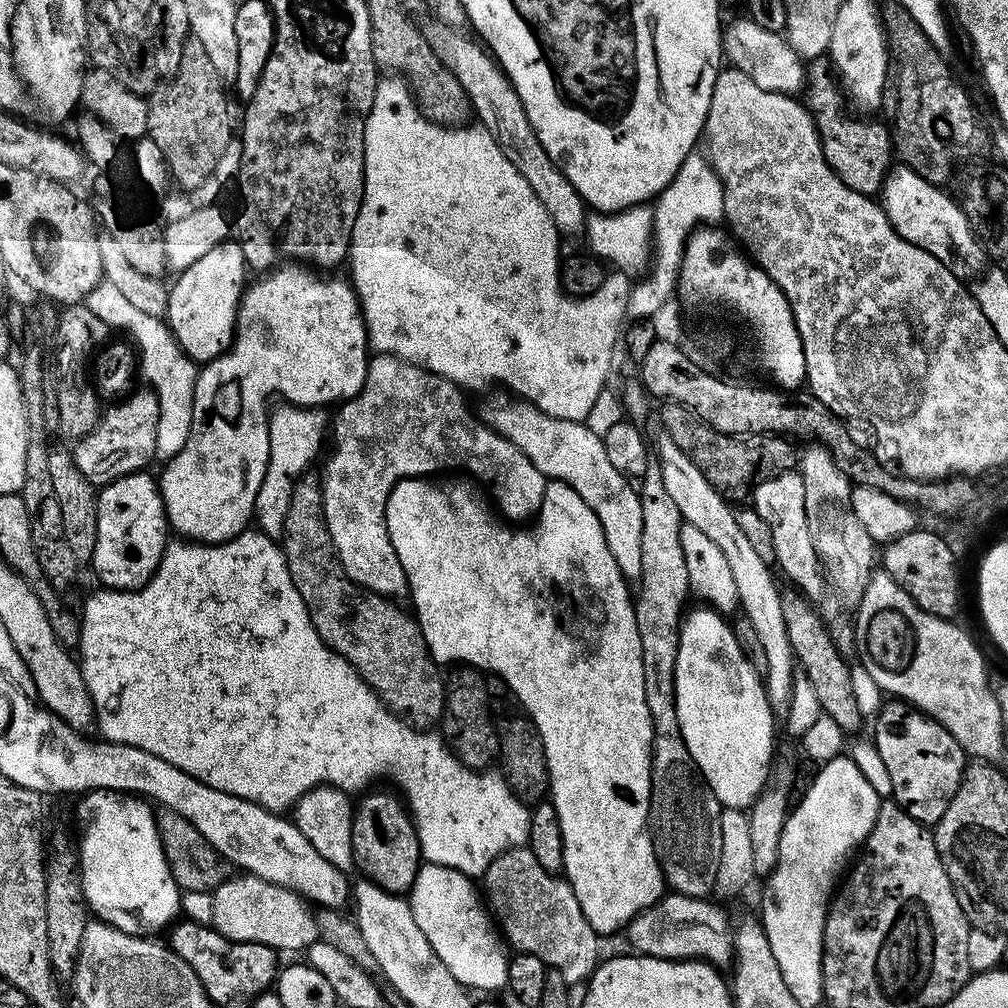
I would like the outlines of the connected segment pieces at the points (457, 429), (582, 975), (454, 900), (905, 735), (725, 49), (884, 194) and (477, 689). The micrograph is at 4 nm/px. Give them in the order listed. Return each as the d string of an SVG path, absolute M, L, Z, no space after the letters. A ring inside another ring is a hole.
M376 354L368 361L364 388L358 395L339 405L340 413L337 414L336 421L333 424L331 421L330 424L332 457L324 464L324 476L319 477L320 505L340 565L348 579L361 589L389 598L400 598L396 596L408 592L408 579L402 570L402 562L398 562L398 554L390 542L384 521L388 495L400 480L428 478L443 473L440 472L443 468L465 468L469 477L492 484L491 499L494 504L496 499L495 507L501 513L504 511L509 516L509 521L531 521L539 513L544 501L546 478L538 470L538 466L534 466L534 462L530 462L530 458L526 458L526 454L506 437L499 436L487 425L472 428L472 424L468 424L468 416L473 413L473 409L464 396L465 393L446 378L407 364L397 356ZM444 396L452 396L452 404L456 404L456 408L448 408L448 400L444 400Z
M512 848L497 856L484 871L482 883L487 907L497 925L505 923L503 931L507 943L511 947L513 944L517 953L535 952L545 966L560 970L569 986L583 985L596 971L601 959L600 944L596 941L598 933L586 922L582 906L578 906L578 898L567 879L542 870L531 848Z
M424 862L421 863L418 874L414 878L407 901L412 908L414 922L418 922L418 930L422 930L422 934L426 934L426 942L430 942L434 954L438 954L438 958L442 958L442 962L448 967L450 974L454 974L457 982L469 990L481 988L484 994L496 994L500 987L503 989L507 985L510 956L509 953L504 953L505 941L502 939L501 933L494 927L493 917L490 915L481 893L478 888L478 893L476 893L476 888L472 884L475 884L473 877L462 874L458 870Z
M904 702L885 703L876 713L874 724L874 743L893 782L891 799L906 810L910 818L922 825L934 826L942 814L946 814L946 806L950 806L964 777L966 753L963 746L937 720Z
M750 18L736 20L725 27L722 32L722 52L727 63L733 68L742 70L750 78L754 78L757 86L767 92L783 92L796 94L806 84L806 64L798 53L788 45L787 39L779 32L762 30Z
M896 164L888 171L883 186L878 193L878 203L900 238L918 245L919 248L930 254L934 254L934 258L938 258L938 262L942 262L942 266L949 268L960 281L968 282L979 277L985 271L990 256L988 252L987 254L984 253L984 244L976 237L976 232L972 229L971 222L968 221L971 220L969 213L965 212L957 201L955 204L944 191L943 187L926 182L926 178L919 176L914 169L903 164Z
M471 666L461 667L460 672L456 672L446 684L446 695L444 698L444 715L442 717L443 735L446 737L446 743L449 748L455 752L457 758L464 763L464 767L473 770L484 770L489 767L488 764L497 759L500 750L500 738L497 725L492 725L492 716L488 713L488 692L484 689L485 677L477 669Z

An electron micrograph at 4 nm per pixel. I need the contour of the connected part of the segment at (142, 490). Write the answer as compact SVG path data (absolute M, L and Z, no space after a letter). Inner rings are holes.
M147 471L131 472L118 478L112 484L105 484L96 497L96 521L98 522L98 542L90 561L96 567L96 576L103 587L117 592L134 592L151 580L164 557L164 549L170 540L168 517L164 515L164 500L160 496L160 486L155 479L148 477Z

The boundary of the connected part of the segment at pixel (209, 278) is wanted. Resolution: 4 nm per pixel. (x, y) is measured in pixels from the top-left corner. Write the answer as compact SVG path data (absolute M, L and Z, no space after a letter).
M227 238L221 244L214 246L212 250L207 251L202 258L199 258L193 265L189 266L188 269L179 273L175 277L176 281L171 282L170 287L168 288L169 304L168 304L168 313L166 315L166 325L171 333L171 338L176 341L177 347L180 348L181 352L188 357L189 360L193 362L207 362L218 358L229 345L232 344L232 333L236 328L236 312L240 309L240 297L246 287L246 279L244 280L244 272L246 273L246 265L244 263L244 255L240 249L239 244L236 243L235 239Z

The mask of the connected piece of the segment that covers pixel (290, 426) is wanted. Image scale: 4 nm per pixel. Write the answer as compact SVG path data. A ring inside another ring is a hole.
M283 406L268 417L270 434L270 458L262 486L258 490L254 524L259 531L273 538L283 537L286 526L286 510L290 510L290 498L297 480L309 471L308 463L316 456L320 442L326 438L326 420L323 411L314 408Z

